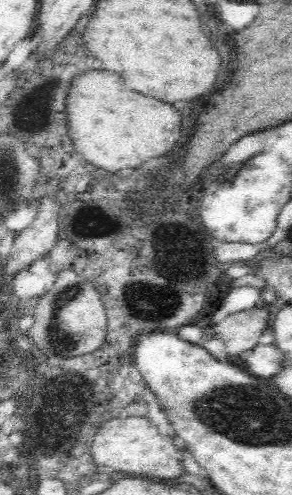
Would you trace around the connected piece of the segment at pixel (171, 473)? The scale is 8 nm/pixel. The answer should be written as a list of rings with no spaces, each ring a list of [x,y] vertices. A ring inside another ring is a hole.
[[[141,409],[126,412],[123,416],[106,421],[90,444],[90,461],[94,465],[110,467],[130,477],[143,479],[174,479],[182,475],[181,459],[176,457],[176,447],[169,437],[160,437]]]

